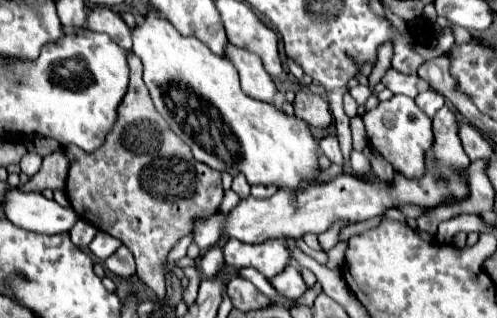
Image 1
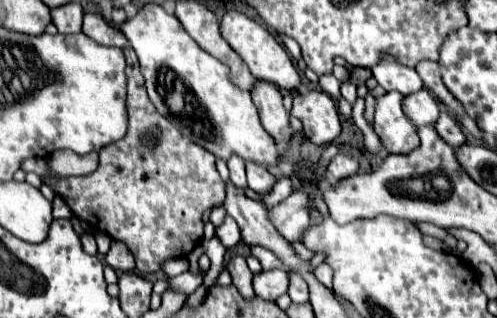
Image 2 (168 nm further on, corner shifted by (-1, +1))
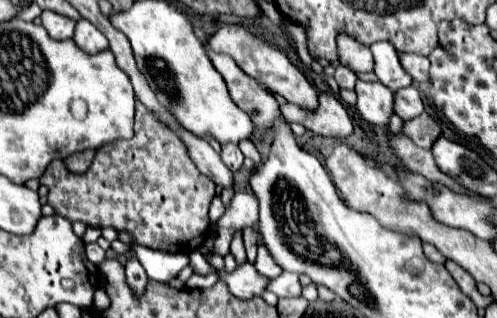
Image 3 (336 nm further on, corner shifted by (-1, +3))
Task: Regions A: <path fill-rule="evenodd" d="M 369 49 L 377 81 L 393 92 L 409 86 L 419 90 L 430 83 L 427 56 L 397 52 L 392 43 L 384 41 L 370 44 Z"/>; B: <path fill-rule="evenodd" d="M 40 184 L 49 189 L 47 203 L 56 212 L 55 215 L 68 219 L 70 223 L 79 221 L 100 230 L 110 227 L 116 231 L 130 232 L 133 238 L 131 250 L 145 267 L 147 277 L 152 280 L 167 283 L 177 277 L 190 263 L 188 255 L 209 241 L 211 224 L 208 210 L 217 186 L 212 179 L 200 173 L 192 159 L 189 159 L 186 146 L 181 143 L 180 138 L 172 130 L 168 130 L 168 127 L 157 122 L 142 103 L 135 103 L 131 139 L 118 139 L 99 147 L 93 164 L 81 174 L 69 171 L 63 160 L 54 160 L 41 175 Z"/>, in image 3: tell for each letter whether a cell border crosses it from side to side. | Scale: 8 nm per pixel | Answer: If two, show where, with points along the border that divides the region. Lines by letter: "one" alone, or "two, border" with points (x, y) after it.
A: two, border (397, 52), (397, 58), (411, 79), (411, 85)
B: two, border (133, 244), (141, 244), (159, 250), (180, 251), (187, 255)

